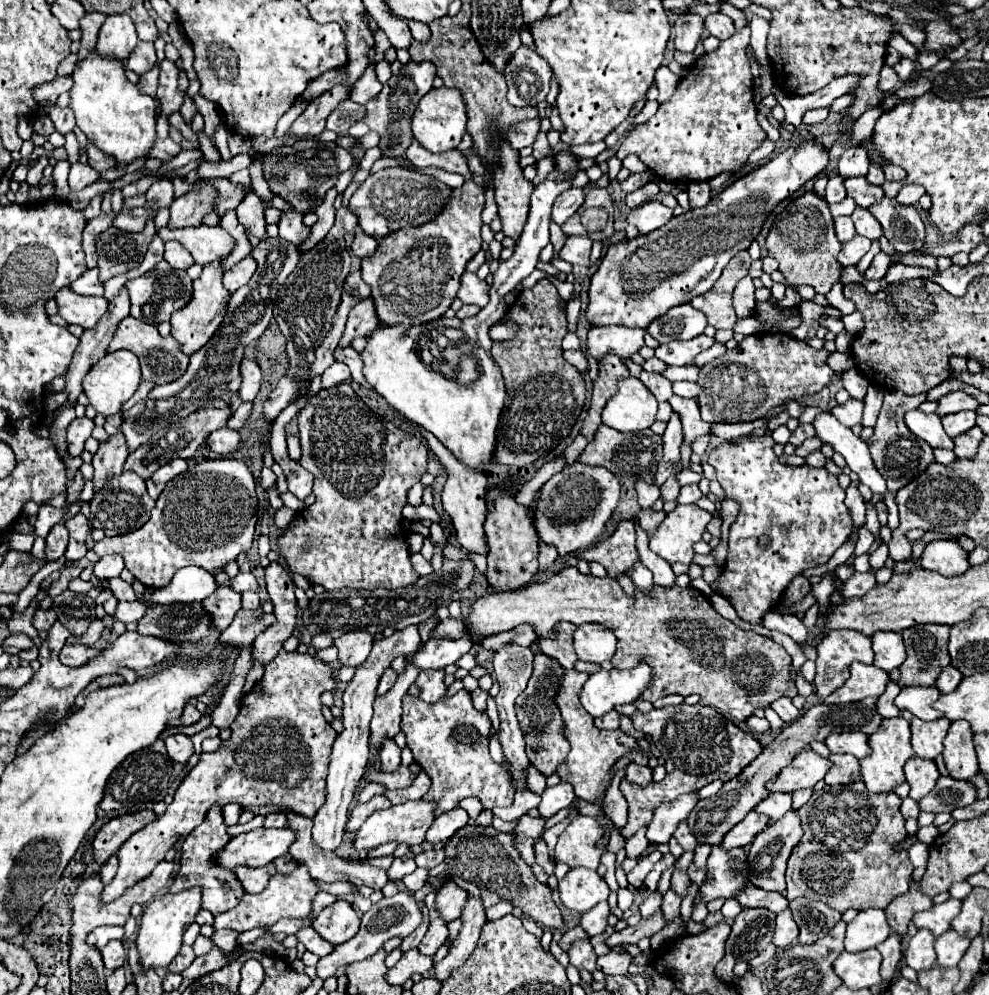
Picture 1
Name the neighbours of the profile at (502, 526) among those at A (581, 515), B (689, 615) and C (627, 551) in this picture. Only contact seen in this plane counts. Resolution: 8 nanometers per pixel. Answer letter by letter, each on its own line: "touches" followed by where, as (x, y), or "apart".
A: touches (534, 525)
B: touches (518, 587)
C: apart

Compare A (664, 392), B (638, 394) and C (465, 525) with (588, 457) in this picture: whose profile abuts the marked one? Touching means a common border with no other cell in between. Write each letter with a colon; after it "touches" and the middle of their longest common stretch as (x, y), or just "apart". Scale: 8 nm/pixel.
A: apart
B: touches (624, 431)
C: apart

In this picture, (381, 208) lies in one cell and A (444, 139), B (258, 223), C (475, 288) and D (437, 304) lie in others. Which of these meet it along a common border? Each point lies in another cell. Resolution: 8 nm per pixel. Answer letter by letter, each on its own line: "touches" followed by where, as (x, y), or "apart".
A: apart
B: apart
C: apart
D: touches (419, 225)

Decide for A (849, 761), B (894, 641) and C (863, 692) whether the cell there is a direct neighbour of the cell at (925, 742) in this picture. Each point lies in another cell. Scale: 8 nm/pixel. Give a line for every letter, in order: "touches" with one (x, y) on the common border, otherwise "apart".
A: apart
B: apart
C: apart

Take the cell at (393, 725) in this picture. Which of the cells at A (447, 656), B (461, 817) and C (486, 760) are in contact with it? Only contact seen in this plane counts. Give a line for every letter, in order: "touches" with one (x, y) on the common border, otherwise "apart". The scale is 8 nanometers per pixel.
A: touches (414, 666)
B: apart
C: touches (401, 710)

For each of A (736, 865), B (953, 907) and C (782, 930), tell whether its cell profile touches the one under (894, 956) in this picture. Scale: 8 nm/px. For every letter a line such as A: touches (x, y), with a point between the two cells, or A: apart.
A: apart
B: apart
C: apart

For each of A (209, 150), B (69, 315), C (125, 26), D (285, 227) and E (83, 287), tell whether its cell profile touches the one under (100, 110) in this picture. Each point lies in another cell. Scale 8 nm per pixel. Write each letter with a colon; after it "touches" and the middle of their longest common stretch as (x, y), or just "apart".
A: apart
B: apart
C: touches (108, 57)
D: apart
E: apart

